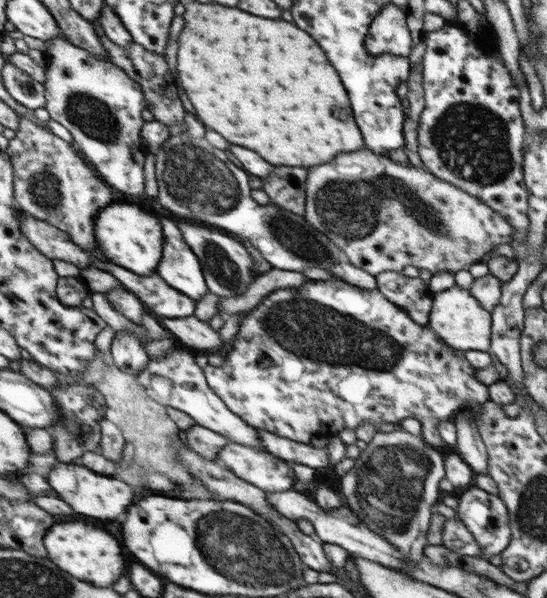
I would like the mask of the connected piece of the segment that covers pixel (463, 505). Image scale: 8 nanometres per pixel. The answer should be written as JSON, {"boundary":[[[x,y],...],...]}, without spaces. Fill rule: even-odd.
{"boundary":[[[474,486],[469,487],[467,491],[461,494],[458,505],[459,507],[456,509],[457,518],[463,521],[463,524],[475,537],[475,541],[479,542],[481,558],[490,560],[493,555],[501,554],[509,546],[511,540],[509,524],[511,522],[504,500],[495,496],[495,494],[491,494],[490,491],[481,490],[481,488]]]}

